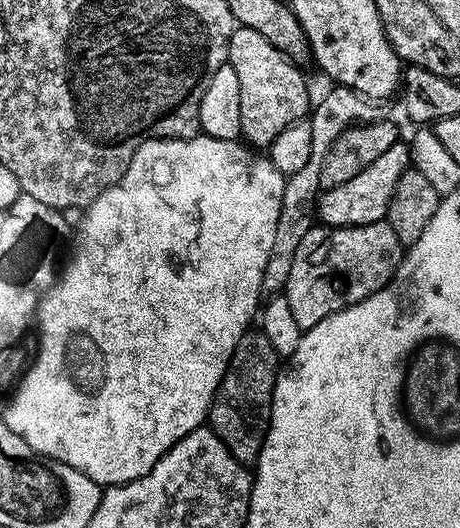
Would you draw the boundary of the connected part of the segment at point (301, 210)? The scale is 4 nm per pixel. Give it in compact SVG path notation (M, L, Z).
M337 84L329 87L331 90L322 99L313 103L308 114L308 121L312 128L312 156L300 172L289 175L284 188L284 200L280 208L280 220L276 220L276 240L272 244L272 252L268 256L268 268L264 268L263 291L270 296L278 296L285 291L288 284L288 274L292 272L292 260L296 248L300 248L300 240L310 231L316 222L316 211L322 185L320 184L320 168L322 158L328 156L332 144L338 136L349 126L356 126L363 122L375 121L375 103L367 100L357 90L350 90L347 86Z

